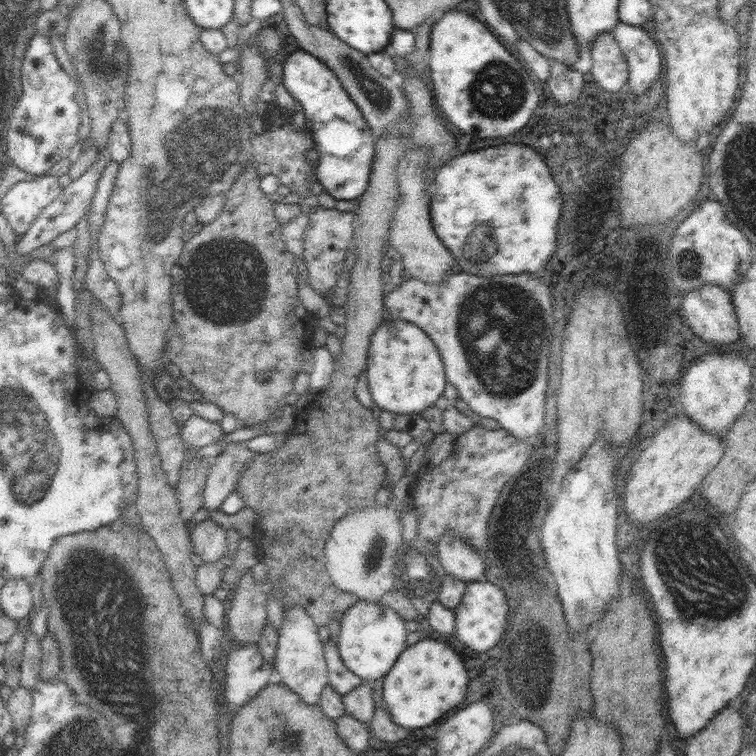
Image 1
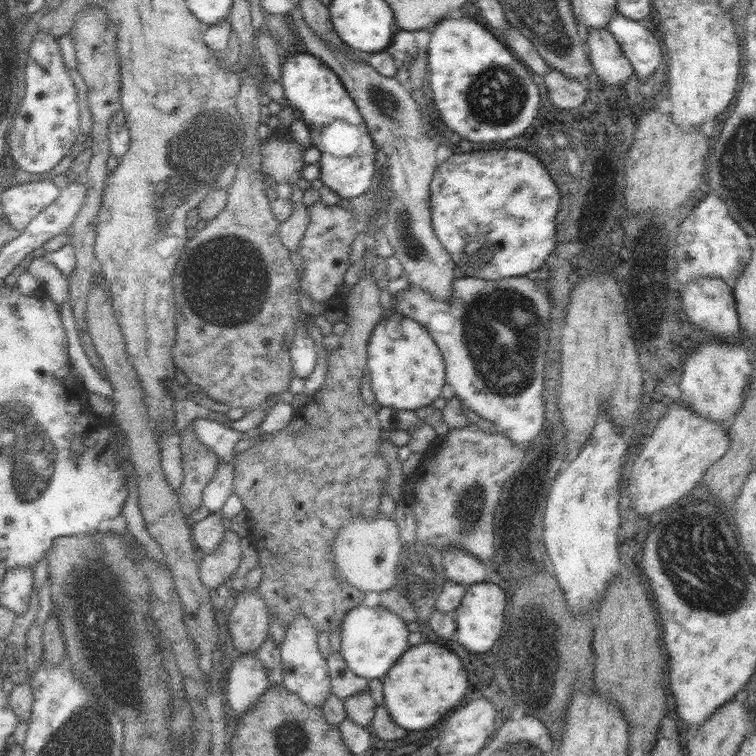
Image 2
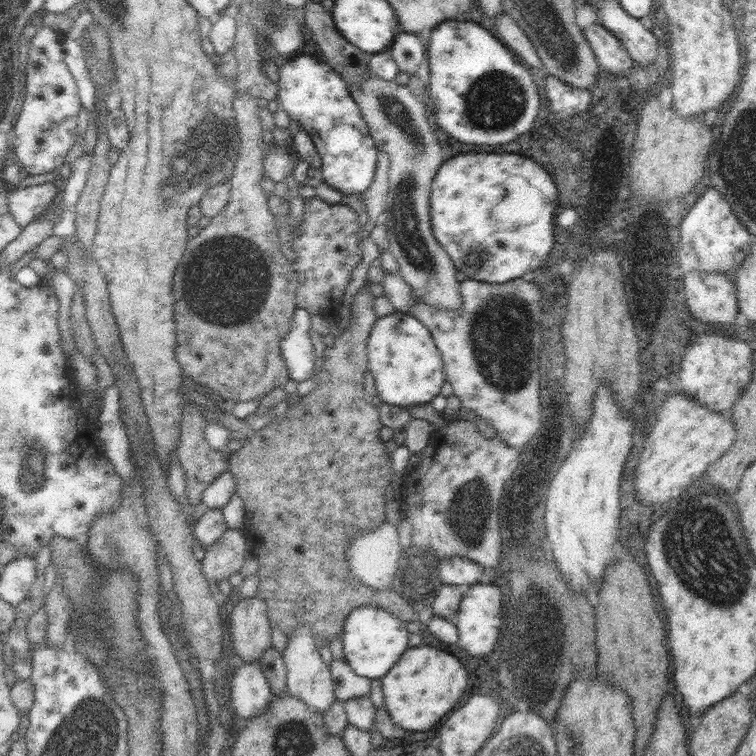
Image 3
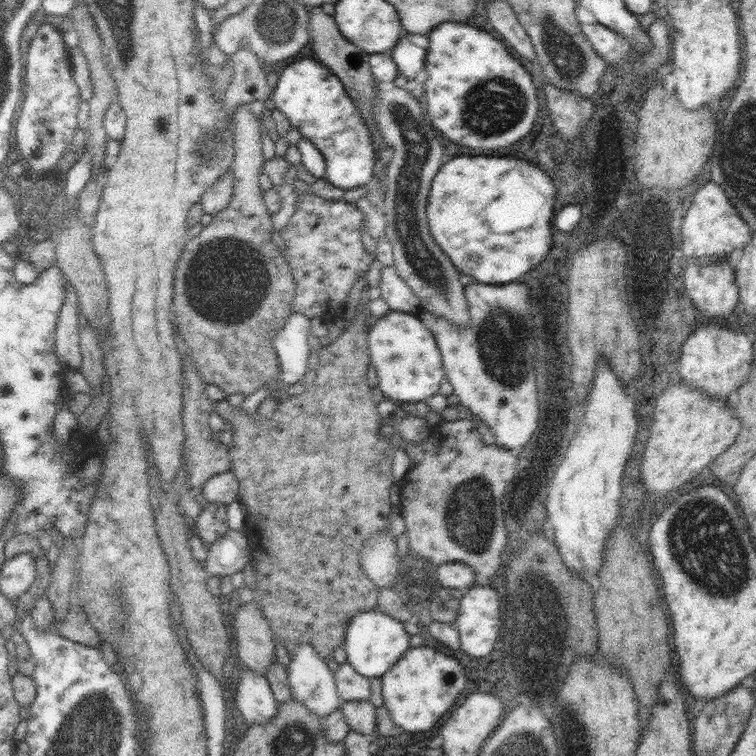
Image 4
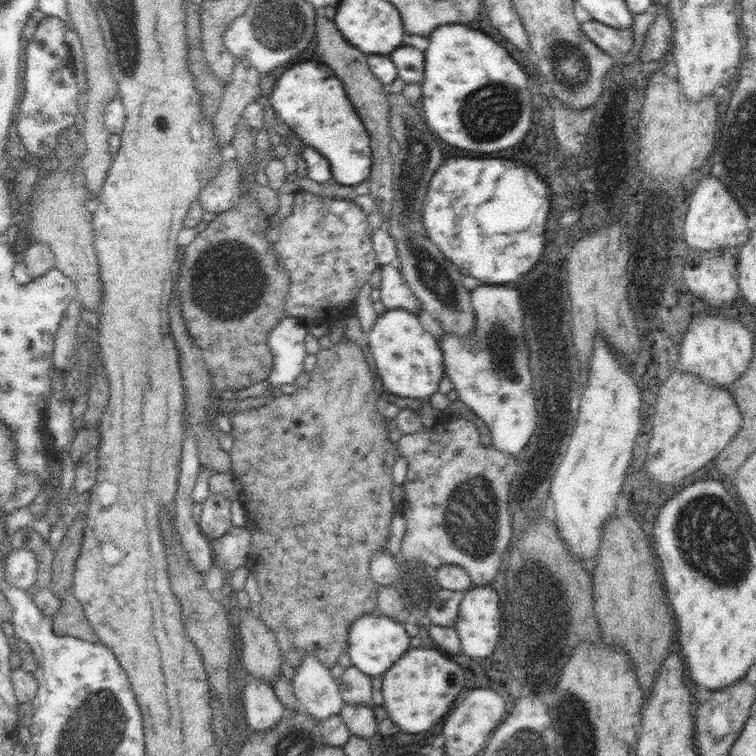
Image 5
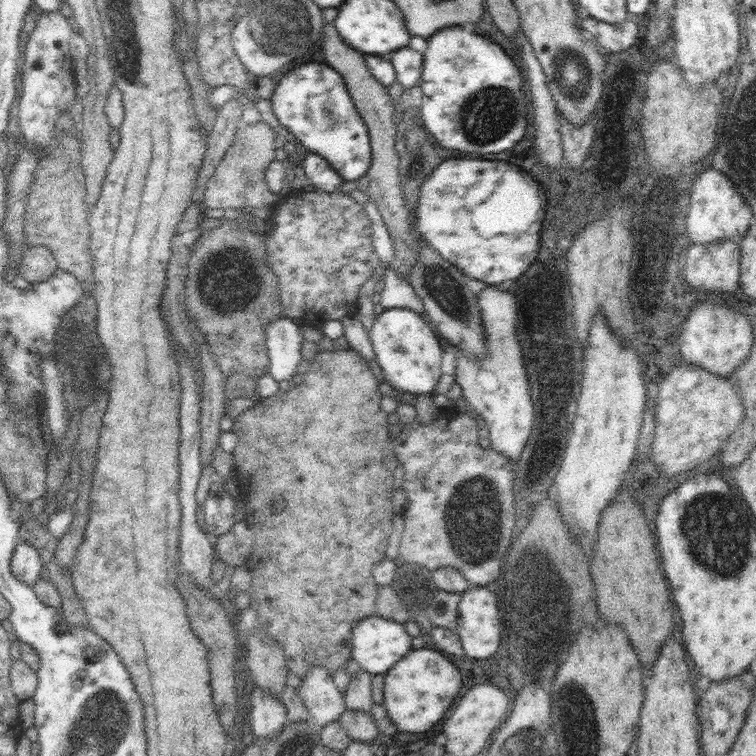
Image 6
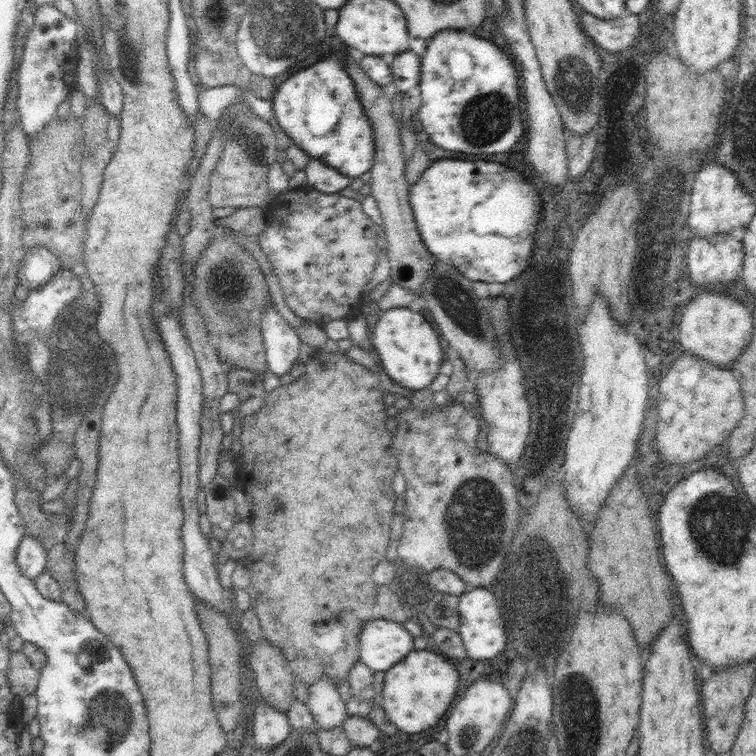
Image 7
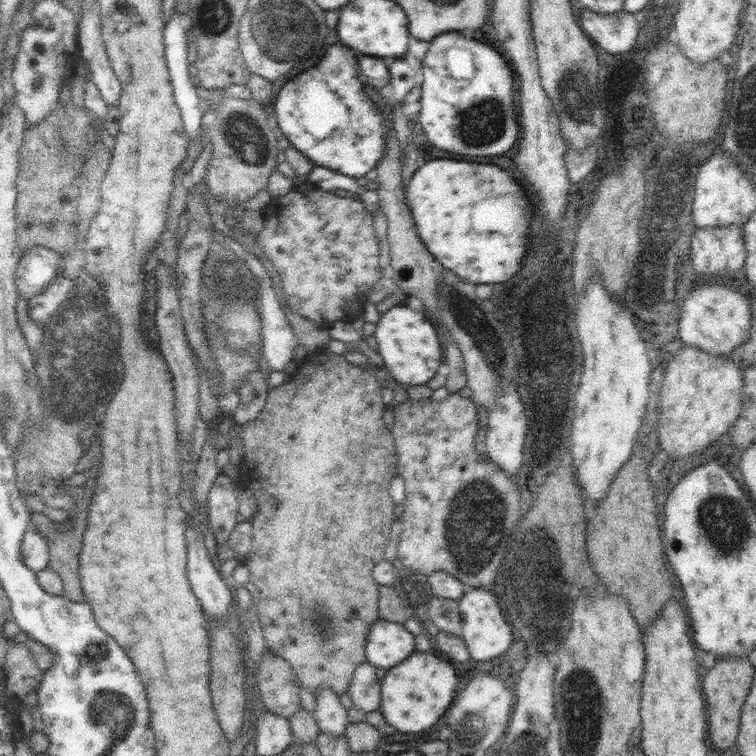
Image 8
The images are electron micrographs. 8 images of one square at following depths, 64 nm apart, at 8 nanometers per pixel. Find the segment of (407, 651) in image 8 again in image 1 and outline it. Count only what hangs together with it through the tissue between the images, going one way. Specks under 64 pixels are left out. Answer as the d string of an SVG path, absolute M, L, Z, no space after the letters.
M358 600L340 620L337 648L344 664L366 682L384 678L406 646L406 626L402 618L387 602L371 603Z

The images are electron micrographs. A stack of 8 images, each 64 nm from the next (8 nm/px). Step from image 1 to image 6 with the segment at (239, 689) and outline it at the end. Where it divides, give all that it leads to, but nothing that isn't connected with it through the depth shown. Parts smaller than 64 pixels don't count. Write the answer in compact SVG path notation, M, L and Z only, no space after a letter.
M258 686L252 689L250 700L250 724L256 738L266 740L282 734L288 723L285 704Z

